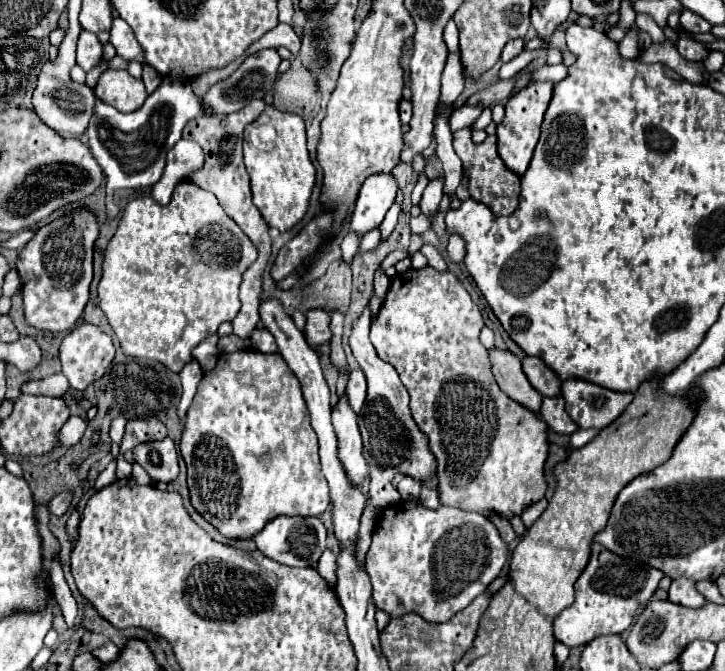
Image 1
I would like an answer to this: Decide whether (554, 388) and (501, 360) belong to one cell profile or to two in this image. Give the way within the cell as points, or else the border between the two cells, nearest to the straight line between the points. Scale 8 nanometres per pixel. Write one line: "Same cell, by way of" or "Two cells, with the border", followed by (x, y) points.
Two cells, with the border (521, 361), (522, 371), (526, 374), (530, 385), (543, 398)

